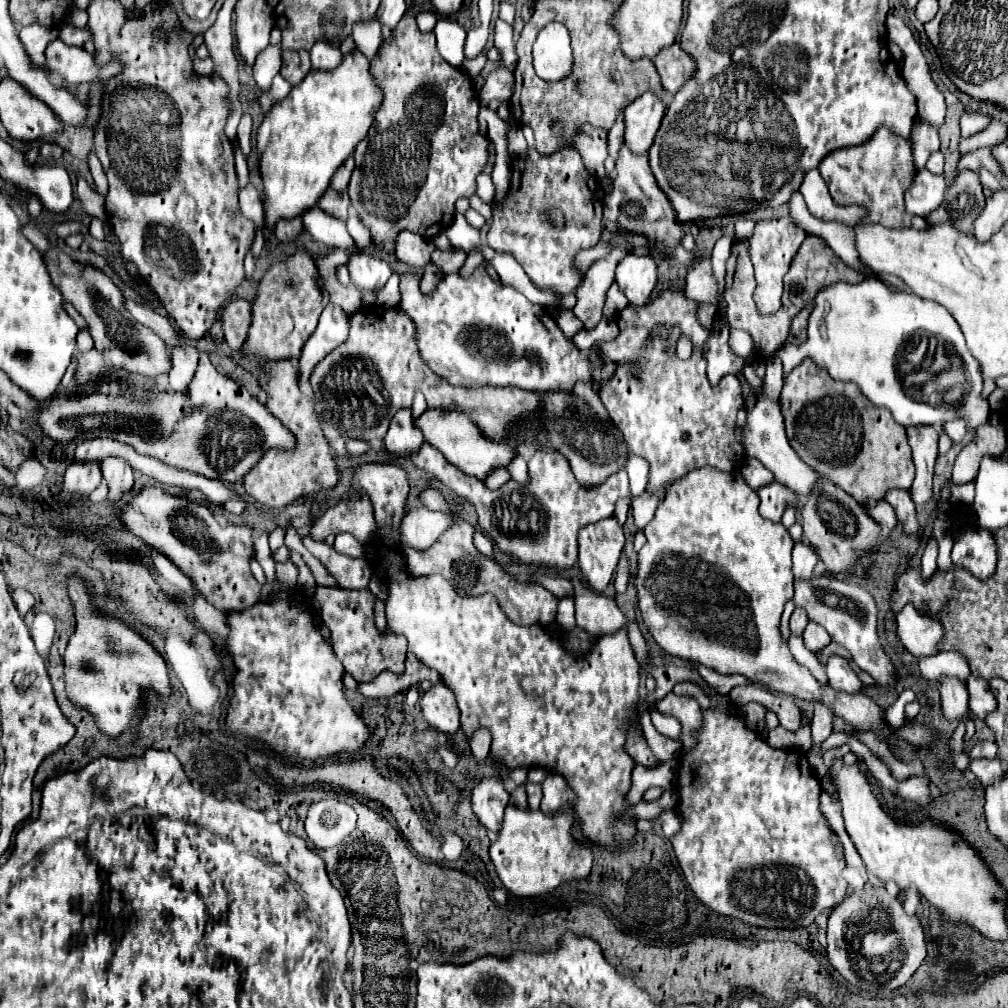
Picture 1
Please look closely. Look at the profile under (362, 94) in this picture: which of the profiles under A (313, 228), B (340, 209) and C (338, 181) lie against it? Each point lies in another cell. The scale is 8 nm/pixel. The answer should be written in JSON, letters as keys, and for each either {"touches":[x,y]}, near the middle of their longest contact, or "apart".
{"A":{"touches":[308,209]},"B":{"touches":[321,195]},"C":{"touches":[337,169]}}

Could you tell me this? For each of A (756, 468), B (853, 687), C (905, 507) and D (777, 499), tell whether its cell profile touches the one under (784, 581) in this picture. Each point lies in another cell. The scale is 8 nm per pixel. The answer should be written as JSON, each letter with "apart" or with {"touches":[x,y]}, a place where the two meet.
{"A":{"touches":[746,481]},"B":{"touches":[840,691]},"C":"apart","D":{"touches":[760,513]}}

